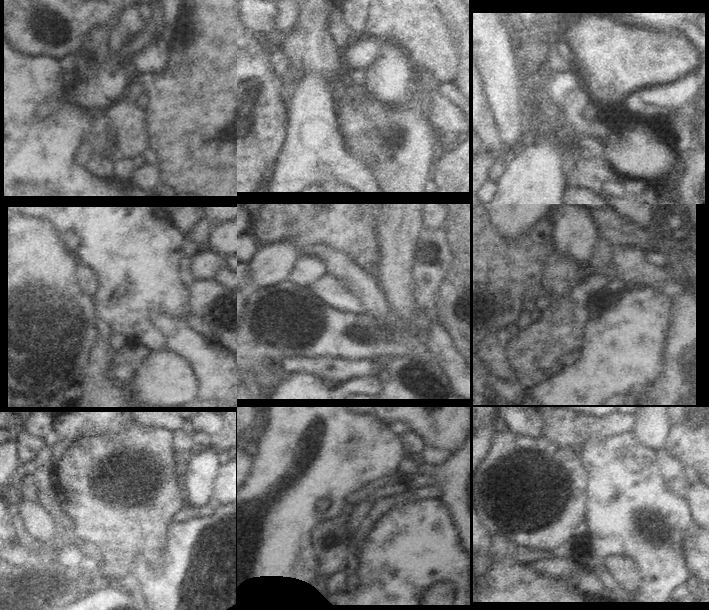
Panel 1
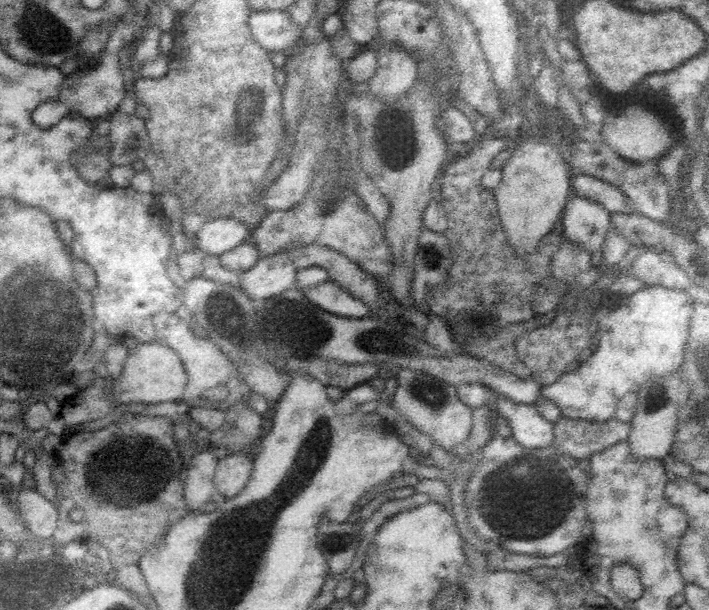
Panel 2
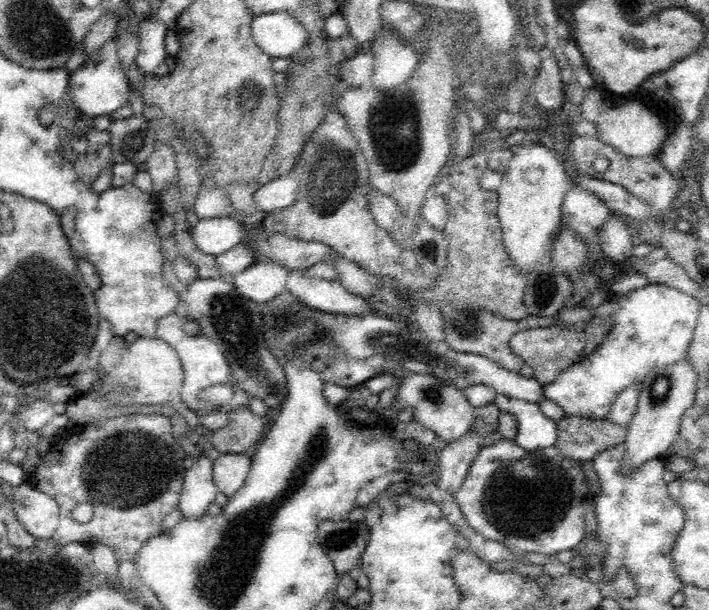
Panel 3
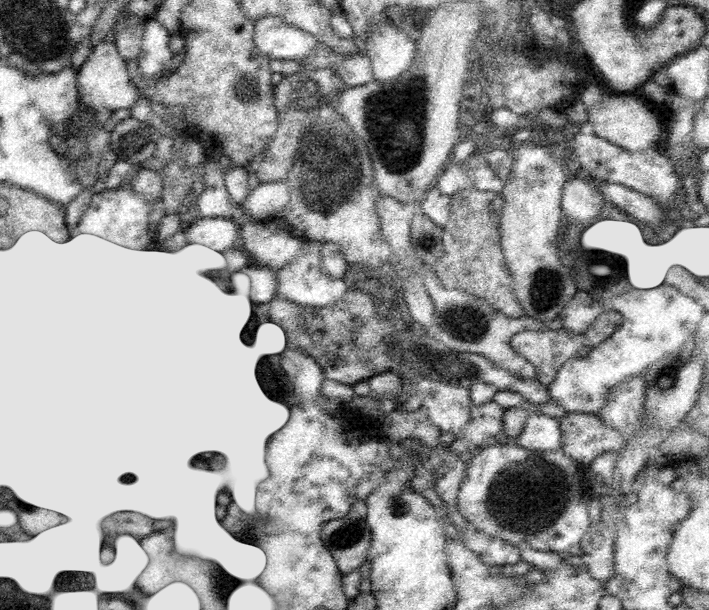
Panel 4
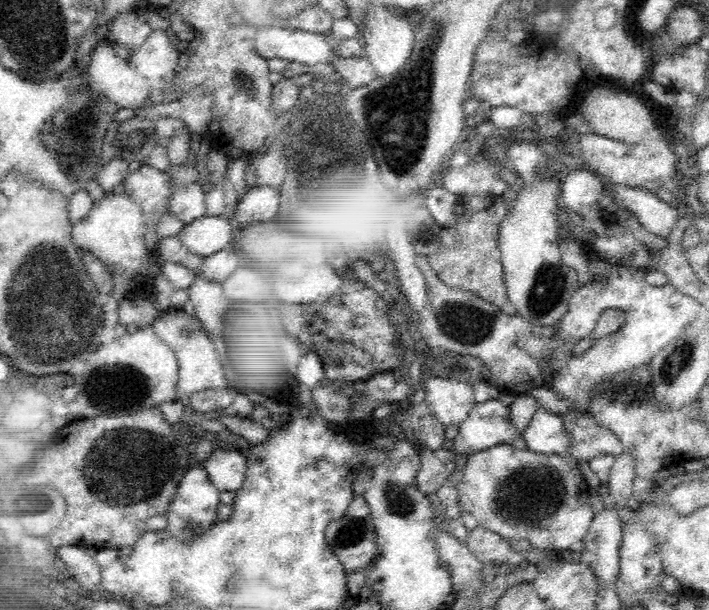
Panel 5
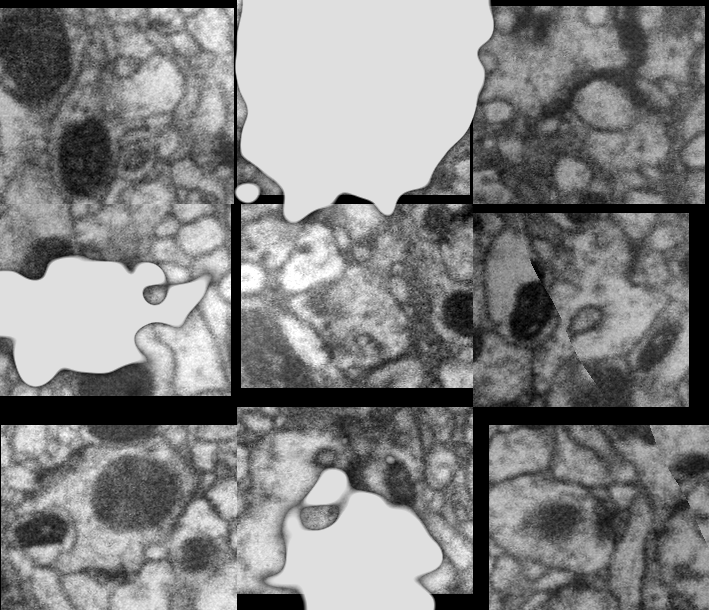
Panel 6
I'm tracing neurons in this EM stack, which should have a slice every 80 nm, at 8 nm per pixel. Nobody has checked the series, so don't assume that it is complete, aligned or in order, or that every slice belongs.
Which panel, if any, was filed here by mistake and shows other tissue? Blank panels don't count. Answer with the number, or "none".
none

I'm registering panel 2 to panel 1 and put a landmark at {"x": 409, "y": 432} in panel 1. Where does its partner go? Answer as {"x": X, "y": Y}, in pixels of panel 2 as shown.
{"x": 412, "y": 437}

